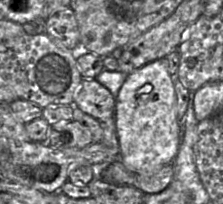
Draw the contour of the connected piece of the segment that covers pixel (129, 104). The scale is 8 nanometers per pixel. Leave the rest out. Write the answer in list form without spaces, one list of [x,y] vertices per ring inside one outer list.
[[[166,57],[147,63],[128,74],[115,97],[115,124],[120,146],[119,159],[128,171],[140,175],[153,175],[164,166],[173,164],[181,144],[180,123],[176,115],[173,78],[167,70]]]

